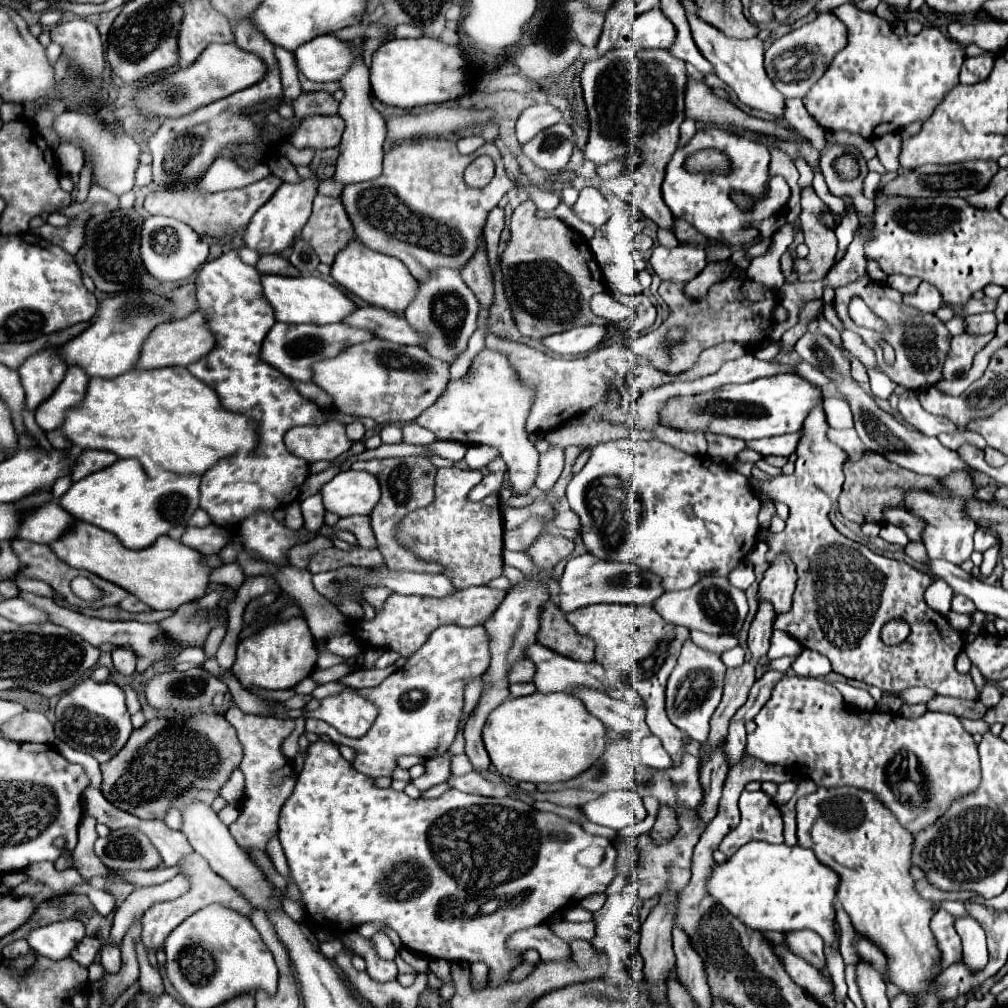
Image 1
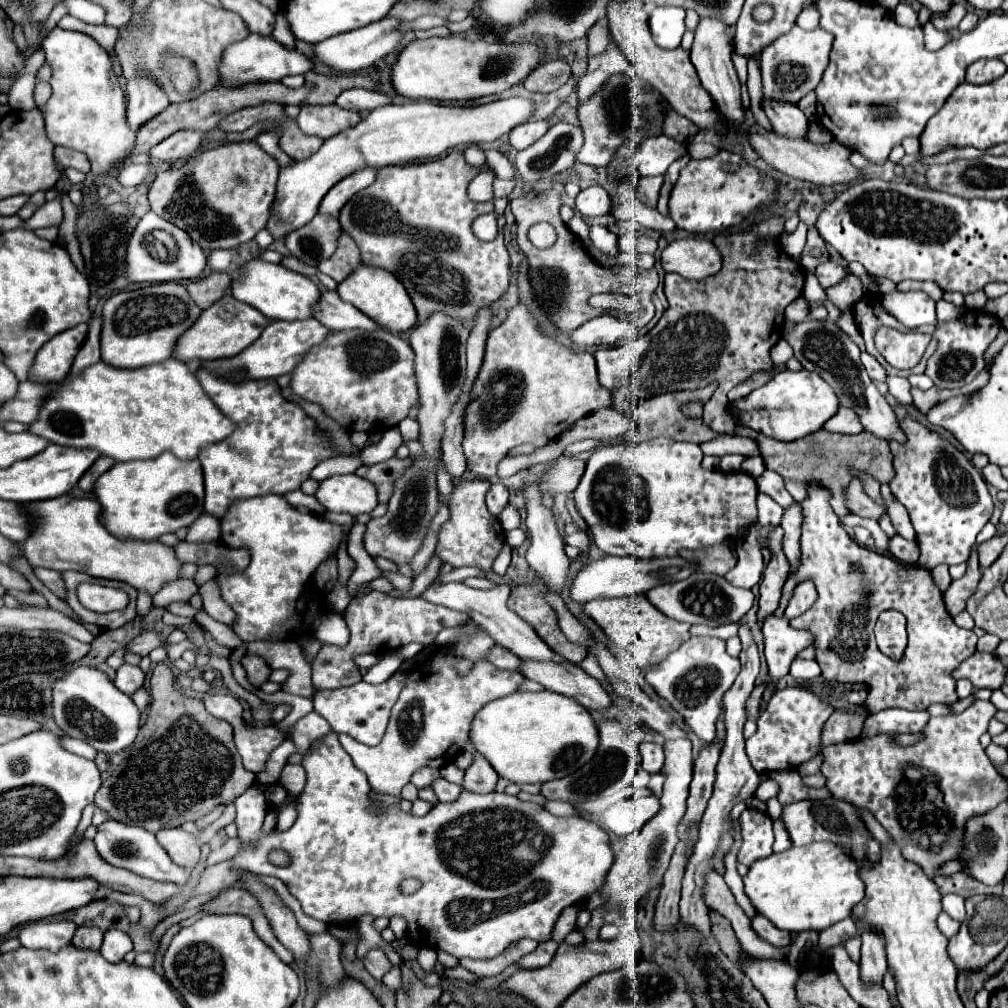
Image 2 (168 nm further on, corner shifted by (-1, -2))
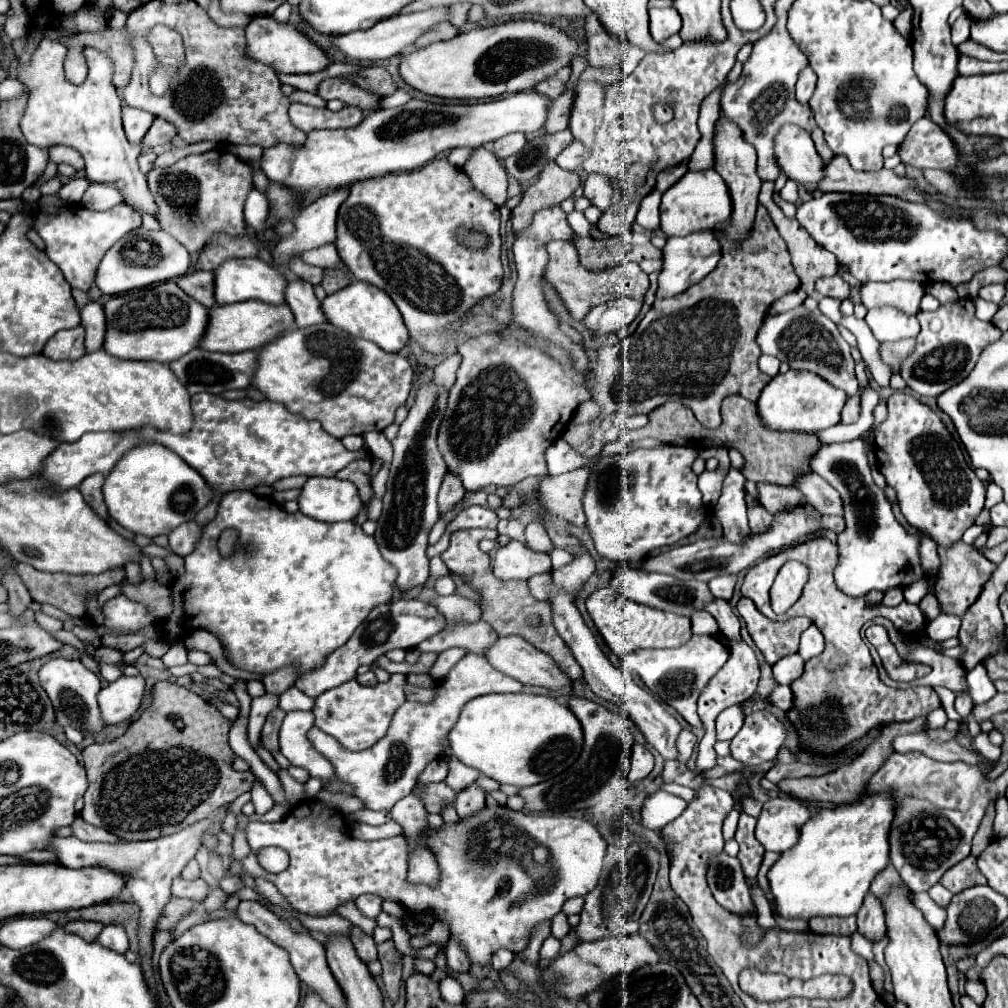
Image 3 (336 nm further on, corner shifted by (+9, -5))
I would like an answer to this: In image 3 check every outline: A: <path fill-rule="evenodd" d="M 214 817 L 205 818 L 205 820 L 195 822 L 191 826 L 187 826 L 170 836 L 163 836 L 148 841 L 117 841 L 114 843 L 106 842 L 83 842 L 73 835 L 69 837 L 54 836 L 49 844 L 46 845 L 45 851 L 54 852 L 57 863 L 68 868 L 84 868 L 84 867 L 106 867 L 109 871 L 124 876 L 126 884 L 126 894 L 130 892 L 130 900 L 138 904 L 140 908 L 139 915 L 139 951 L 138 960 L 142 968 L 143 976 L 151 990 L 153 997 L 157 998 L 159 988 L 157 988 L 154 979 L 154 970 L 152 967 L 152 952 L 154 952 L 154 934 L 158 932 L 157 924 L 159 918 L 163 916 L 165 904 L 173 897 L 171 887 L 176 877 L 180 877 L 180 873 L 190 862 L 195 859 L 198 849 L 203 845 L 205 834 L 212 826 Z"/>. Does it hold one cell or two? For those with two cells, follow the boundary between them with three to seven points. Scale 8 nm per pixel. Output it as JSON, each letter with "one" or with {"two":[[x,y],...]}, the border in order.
{"A":"one"}

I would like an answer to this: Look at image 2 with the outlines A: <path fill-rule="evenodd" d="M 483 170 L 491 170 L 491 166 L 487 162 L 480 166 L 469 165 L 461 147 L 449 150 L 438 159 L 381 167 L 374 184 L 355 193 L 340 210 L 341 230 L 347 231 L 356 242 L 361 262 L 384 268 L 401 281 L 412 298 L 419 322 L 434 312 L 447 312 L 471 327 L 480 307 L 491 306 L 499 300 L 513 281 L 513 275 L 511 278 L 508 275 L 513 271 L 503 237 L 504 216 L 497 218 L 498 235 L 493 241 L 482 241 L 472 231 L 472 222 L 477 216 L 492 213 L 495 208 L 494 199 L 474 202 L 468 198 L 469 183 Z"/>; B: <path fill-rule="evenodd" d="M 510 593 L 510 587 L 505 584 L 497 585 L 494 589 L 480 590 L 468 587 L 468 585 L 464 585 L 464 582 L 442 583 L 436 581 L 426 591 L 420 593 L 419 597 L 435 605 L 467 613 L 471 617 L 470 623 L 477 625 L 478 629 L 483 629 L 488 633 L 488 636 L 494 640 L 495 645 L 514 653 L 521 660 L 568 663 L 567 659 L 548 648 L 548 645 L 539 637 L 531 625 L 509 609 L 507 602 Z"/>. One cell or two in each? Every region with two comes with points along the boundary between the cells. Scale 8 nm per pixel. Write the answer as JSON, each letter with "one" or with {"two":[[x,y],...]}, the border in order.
{"A":"one","B":"one"}

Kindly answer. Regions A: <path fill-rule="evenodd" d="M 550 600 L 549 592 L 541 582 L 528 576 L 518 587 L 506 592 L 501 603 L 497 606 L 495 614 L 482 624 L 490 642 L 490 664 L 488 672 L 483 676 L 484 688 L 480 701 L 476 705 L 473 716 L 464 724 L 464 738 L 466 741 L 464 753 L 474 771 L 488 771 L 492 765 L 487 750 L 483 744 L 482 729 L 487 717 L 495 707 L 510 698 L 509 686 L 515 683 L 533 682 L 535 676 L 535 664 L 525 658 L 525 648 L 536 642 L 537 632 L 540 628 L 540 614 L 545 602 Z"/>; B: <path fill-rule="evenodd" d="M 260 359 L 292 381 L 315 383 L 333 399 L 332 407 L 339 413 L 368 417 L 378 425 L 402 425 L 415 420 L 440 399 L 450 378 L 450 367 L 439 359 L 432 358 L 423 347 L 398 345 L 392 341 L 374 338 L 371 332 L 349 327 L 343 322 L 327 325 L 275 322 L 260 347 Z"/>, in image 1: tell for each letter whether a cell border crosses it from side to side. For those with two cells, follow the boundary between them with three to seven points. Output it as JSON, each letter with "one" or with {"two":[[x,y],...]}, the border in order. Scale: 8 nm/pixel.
{"A":{"two":[[524,658],[519,658],[506,673],[506,678],[510,683]]},"B":{"two":[[373,338],[349,344],[334,356],[322,358],[315,362],[311,366],[312,381]]}}

